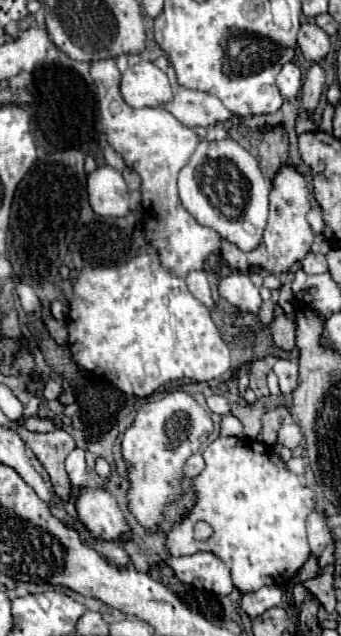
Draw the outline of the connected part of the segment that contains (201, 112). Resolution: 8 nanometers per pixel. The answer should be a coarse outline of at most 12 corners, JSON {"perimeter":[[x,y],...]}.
{"perimeter":[[177,88],[171,102],[171,112],[189,128],[231,118],[219,98]]}

